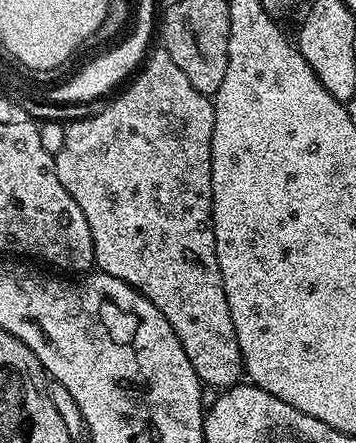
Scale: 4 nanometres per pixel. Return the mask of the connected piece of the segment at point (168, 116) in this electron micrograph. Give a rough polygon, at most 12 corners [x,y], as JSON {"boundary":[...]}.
{"boundary":[[155,50],[60,185],[207,388],[243,382],[211,96]]}

